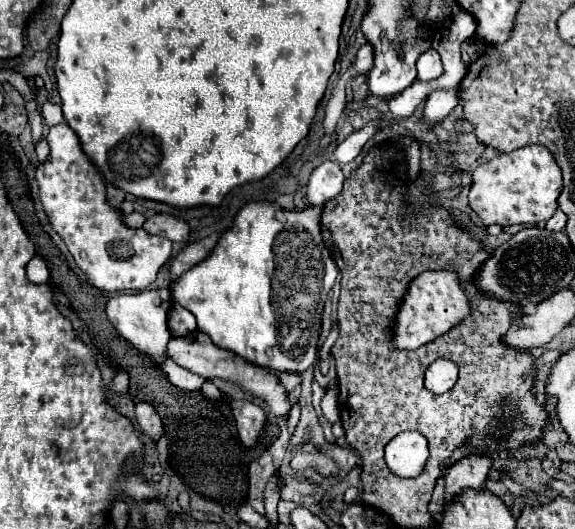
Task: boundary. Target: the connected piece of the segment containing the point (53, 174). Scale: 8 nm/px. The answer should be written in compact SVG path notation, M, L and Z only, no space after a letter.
M67 123L53 125L49 129L47 141L49 141L49 149L51 149L49 159L39 163L37 173L35 173L35 179L39 183L39 199L41 199L43 211L49 217L51 227L65 241L77 267L87 275L87 281L101 291L121 293L121 291L143 291L145 287L149 287L155 281L157 271L171 257L169 239L161 239L159 235L145 233L145 229L133 229L133 227L125 225L123 213L113 209L107 201L107 191L105 191L105 181L103 181L101 171L97 171L95 163L91 163L91 159L87 157L87 153L81 147L77 135L73 133L73 129Z

